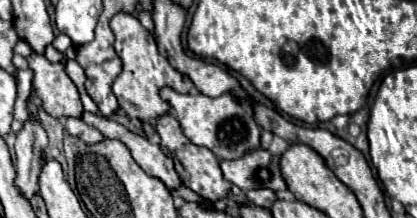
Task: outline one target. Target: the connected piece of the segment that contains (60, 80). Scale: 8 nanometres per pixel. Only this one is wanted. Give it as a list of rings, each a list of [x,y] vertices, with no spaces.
[[[32,53],[28,65],[34,71],[34,89],[42,101],[42,109],[60,119],[60,117],[82,117],[82,101],[76,85],[66,75],[64,65],[48,63],[44,55]]]

